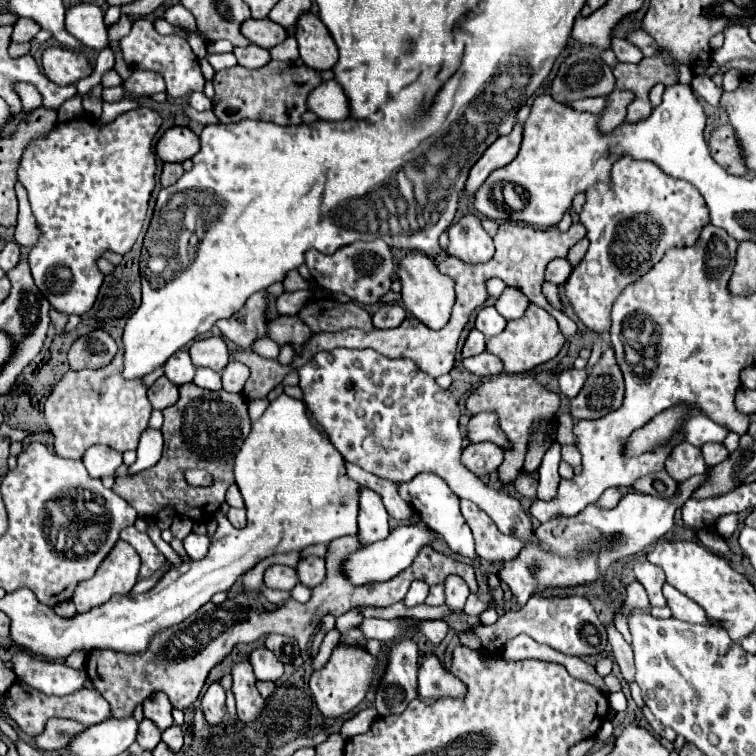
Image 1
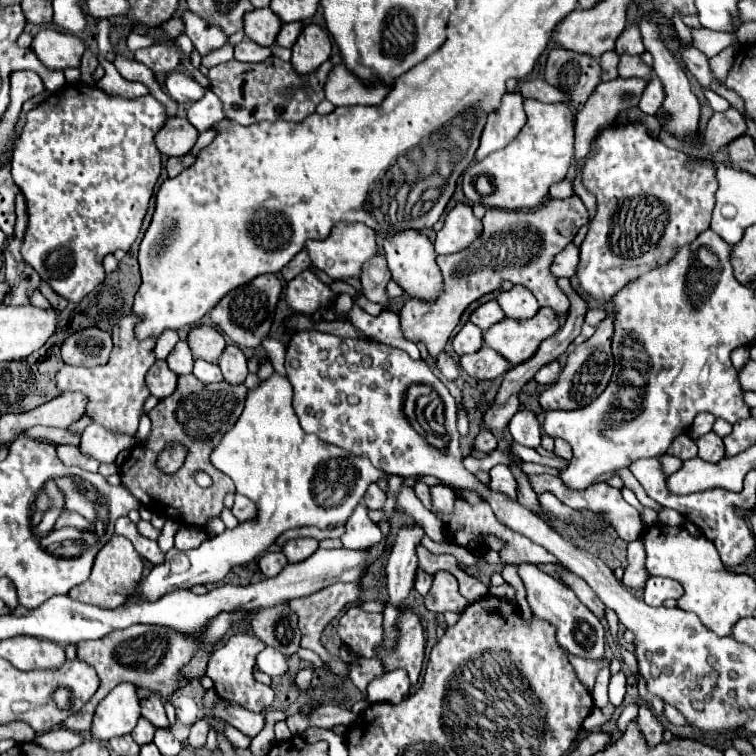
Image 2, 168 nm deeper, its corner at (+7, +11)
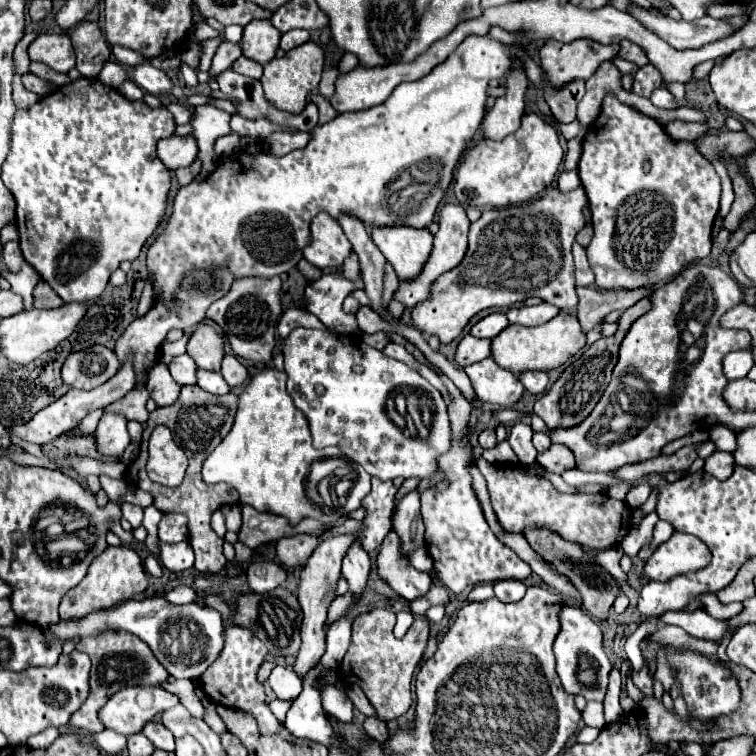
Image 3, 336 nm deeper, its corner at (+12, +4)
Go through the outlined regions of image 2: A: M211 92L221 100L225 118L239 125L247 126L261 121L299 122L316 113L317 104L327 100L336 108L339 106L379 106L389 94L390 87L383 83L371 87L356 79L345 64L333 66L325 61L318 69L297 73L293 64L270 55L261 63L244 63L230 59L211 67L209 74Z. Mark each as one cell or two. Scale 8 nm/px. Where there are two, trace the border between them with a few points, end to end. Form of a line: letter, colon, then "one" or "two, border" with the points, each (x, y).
A: two, border (334, 66), (328, 73), (322, 89), (325, 99)

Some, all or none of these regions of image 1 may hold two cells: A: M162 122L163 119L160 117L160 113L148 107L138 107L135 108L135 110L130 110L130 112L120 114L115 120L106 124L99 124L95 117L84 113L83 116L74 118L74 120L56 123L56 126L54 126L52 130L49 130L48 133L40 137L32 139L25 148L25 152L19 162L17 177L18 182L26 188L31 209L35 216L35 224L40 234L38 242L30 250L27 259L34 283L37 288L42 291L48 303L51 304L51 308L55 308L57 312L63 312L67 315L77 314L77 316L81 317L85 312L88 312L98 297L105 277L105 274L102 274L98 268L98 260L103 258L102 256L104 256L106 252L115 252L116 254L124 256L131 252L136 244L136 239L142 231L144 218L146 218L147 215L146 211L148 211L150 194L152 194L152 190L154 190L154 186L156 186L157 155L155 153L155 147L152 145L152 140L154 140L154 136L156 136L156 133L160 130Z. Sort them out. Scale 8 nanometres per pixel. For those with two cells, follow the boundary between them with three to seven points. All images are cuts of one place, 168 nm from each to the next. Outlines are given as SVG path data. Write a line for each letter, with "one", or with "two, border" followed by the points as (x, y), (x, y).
A: one

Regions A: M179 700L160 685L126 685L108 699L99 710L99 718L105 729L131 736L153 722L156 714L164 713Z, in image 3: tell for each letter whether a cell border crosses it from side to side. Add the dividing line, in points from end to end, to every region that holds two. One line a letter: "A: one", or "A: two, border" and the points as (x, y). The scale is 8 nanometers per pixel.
A: one

